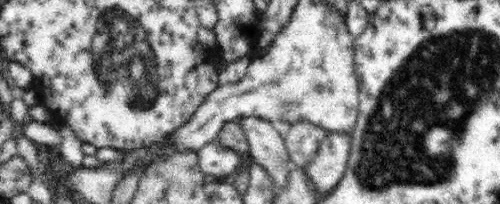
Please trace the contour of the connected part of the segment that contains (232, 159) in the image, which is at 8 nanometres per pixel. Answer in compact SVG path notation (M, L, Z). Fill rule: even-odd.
M217 139L203 145L197 154L200 169L205 175L230 175L242 167L241 154L223 146Z

